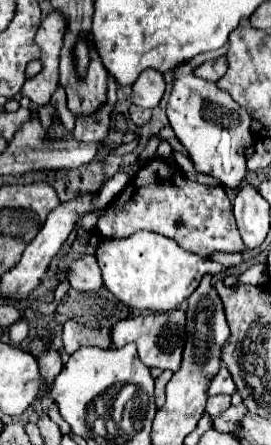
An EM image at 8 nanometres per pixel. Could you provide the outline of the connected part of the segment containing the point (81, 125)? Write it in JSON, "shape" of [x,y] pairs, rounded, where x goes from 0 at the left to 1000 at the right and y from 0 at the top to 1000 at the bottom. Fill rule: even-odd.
{"shape":[[[402,169],[395,187],[395,231],[358,249],[358,258],[328,258],[328,267],[284,267],[277,263],[277,290],[269,308],[284,317],[358,317],[387,312],[402,285],[410,285],[410,263],[424,254],[432,231],[432,187],[417,187],[417,173]]]}

